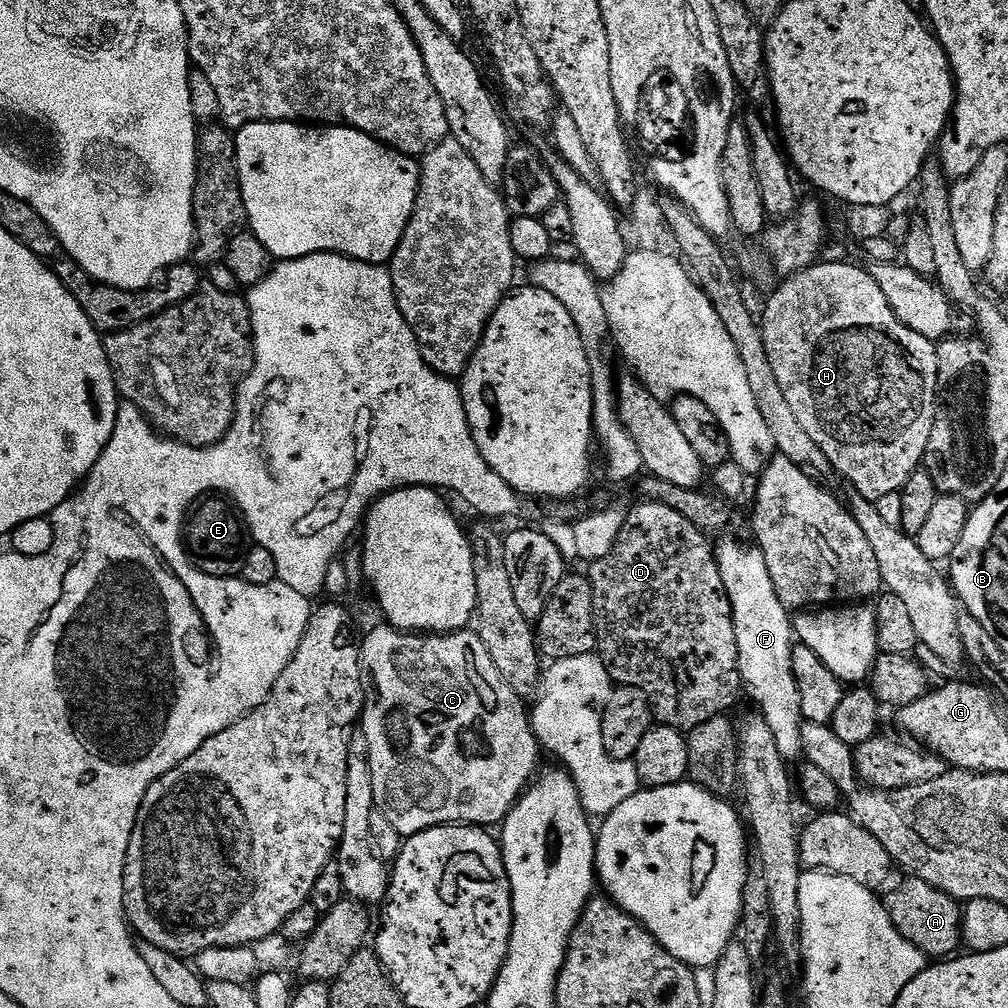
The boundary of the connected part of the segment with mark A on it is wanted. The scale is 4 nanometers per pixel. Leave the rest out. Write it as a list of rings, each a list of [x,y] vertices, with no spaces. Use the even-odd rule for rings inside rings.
[[[915,878],[903,885],[904,892],[892,890],[887,893],[886,907],[898,934],[909,940],[918,951],[928,958],[948,958],[962,944],[960,935],[961,905],[952,896]]]

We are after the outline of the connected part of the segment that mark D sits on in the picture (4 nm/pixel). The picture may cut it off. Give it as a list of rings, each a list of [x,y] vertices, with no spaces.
[[[644,500],[643,502],[637,502],[636,505],[631,505],[628,508],[628,517],[626,522],[622,526],[622,534],[618,534],[618,542],[614,542],[614,547],[610,549],[610,554],[606,554],[606,558],[601,560],[591,561],[590,570],[587,569],[586,575],[589,582],[592,584],[592,593],[594,594],[594,626],[596,627],[596,652],[599,655],[600,661],[606,666],[606,670],[611,674],[613,681],[617,685],[625,688],[633,688],[638,690],[644,695],[644,700],[648,704],[648,709],[651,710],[655,723],[664,724],[668,728],[679,728],[681,730],[691,730],[702,726],[702,722],[710,722],[710,718],[715,716],[725,715],[729,710],[728,707],[736,700],[736,691],[741,691],[742,681],[740,679],[740,667],[738,666],[738,642],[736,641],[736,635],[734,634],[734,622],[732,621],[732,607],[728,605],[728,596],[724,593],[724,583],[722,582],[722,574],[716,566],[716,558],[713,547],[709,544],[709,540],[705,533],[697,529],[694,525],[683,517],[682,514],[678,514],[678,510],[671,509],[668,506],[659,504],[657,501]]]

